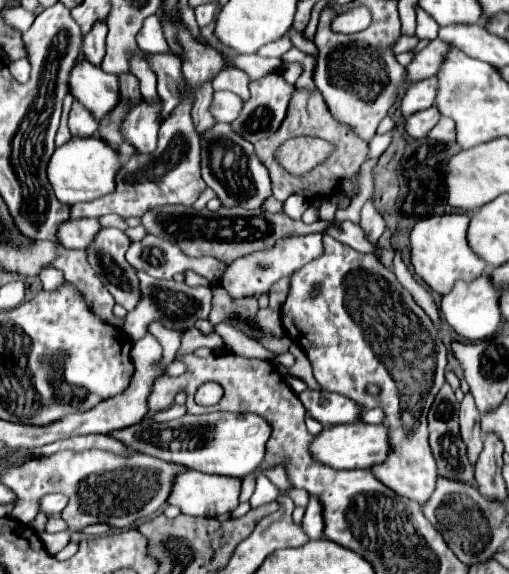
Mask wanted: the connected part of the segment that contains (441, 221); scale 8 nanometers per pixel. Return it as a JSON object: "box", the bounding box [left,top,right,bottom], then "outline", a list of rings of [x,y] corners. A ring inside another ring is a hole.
{"box":[411,214,487,296],"outline":[[[443,214],[423,218],[411,230],[411,264],[415,268],[415,274],[441,296],[445,296],[445,292],[449,292],[457,280],[473,280],[487,268],[485,260],[477,258],[477,254],[469,248],[467,228],[467,214]]]}

